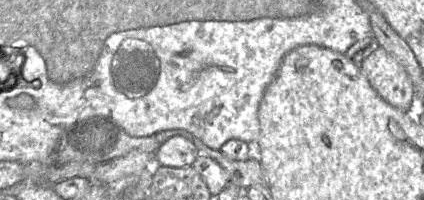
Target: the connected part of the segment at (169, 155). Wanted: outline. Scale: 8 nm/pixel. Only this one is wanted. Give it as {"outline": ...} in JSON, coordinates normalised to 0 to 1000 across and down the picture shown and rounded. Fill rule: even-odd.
{"outline":[[[410,680],[392,700],[366,760],[366,825],[448,830],[465,780],[467,750],[453,705],[429,680]]]}

